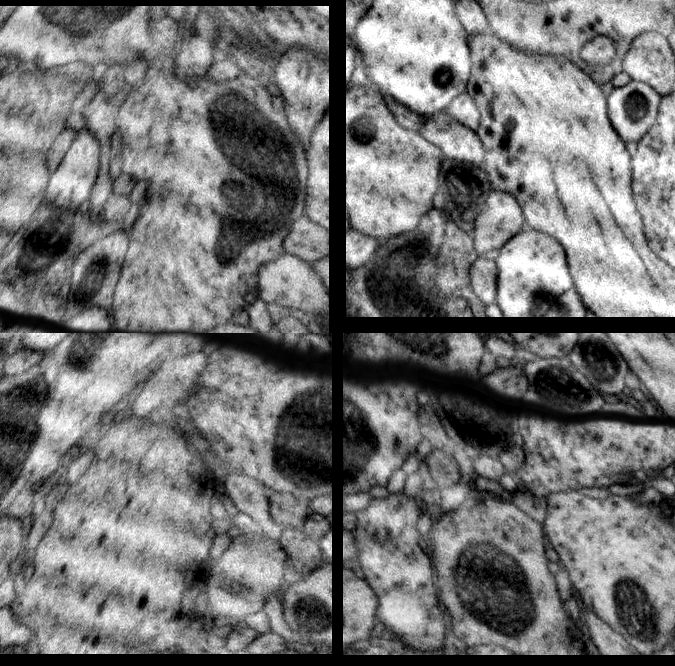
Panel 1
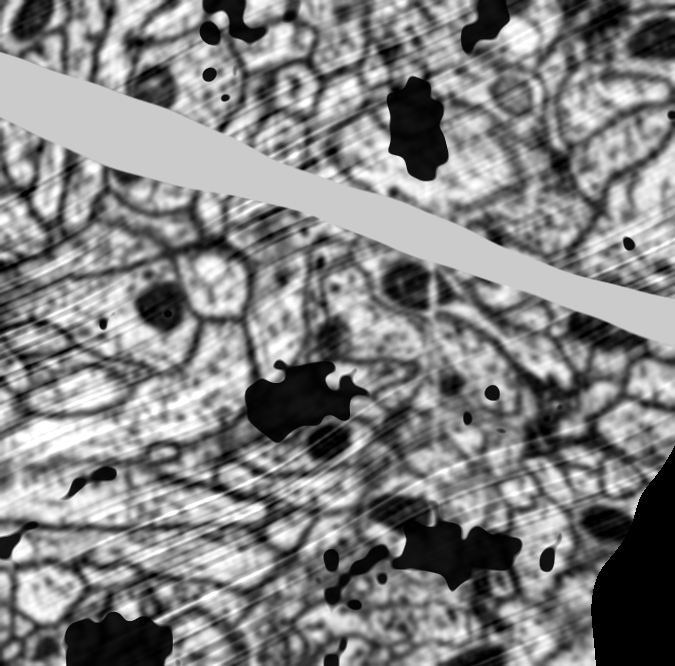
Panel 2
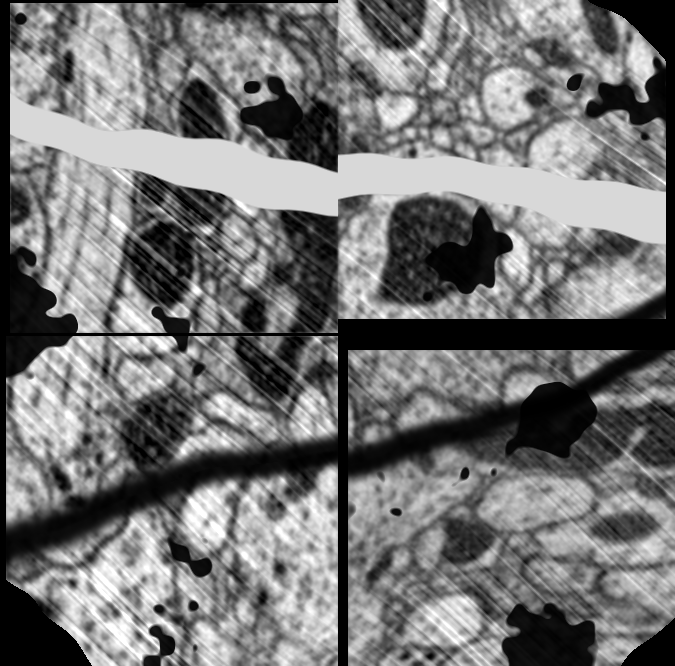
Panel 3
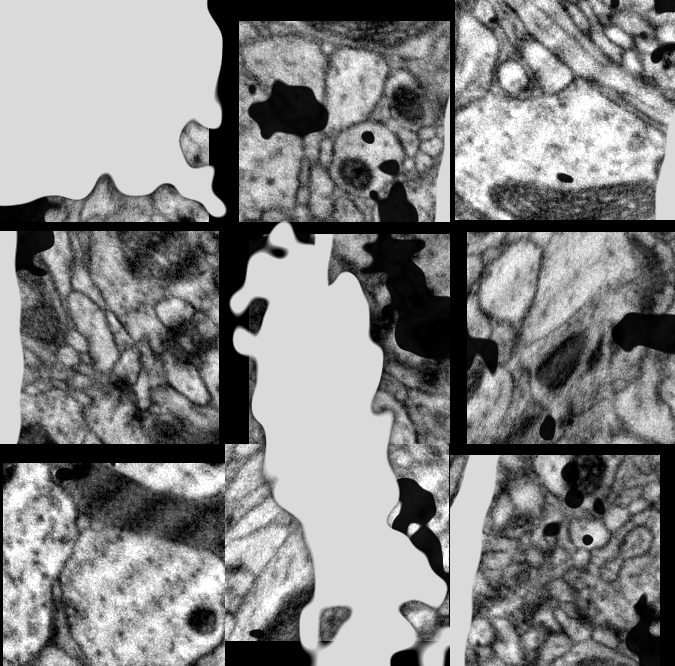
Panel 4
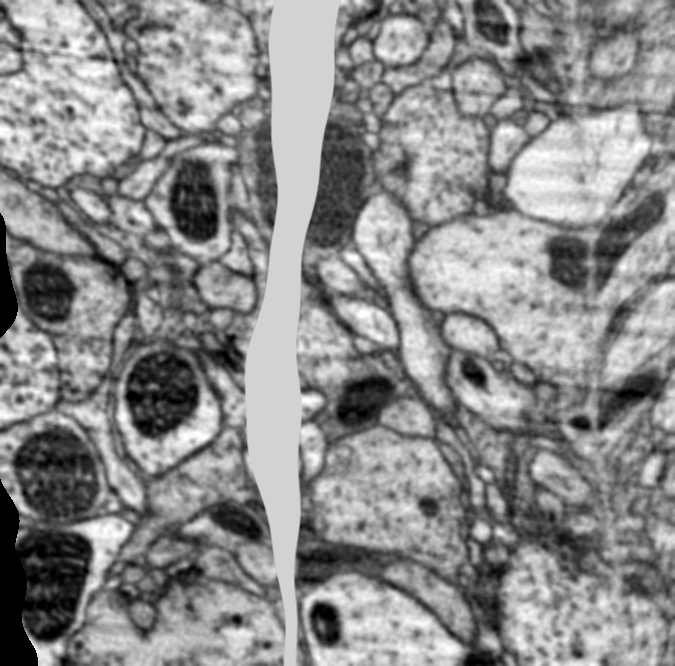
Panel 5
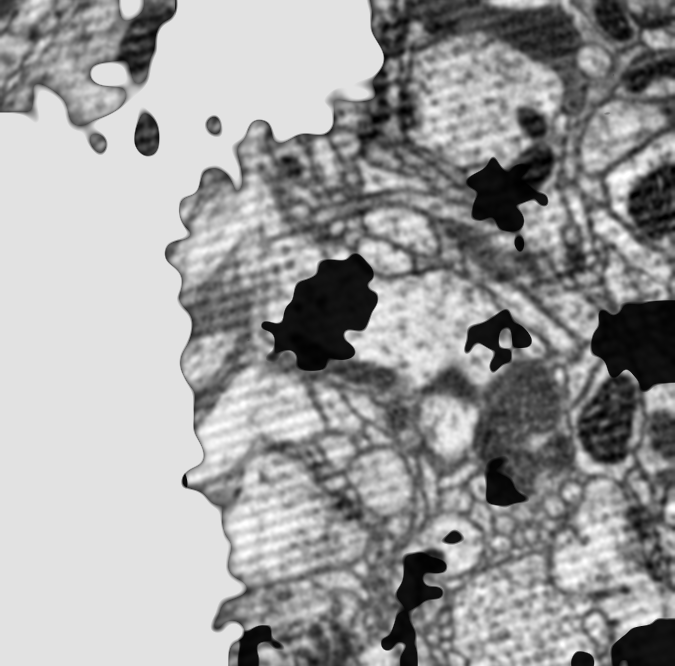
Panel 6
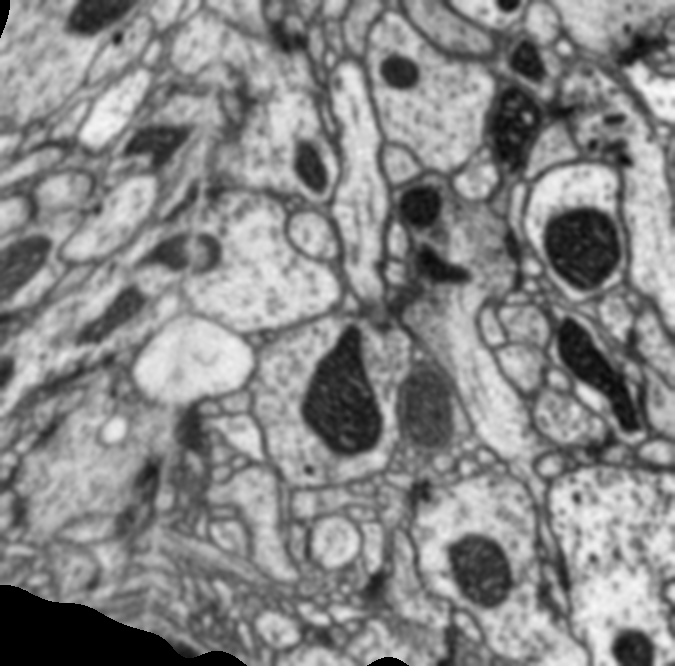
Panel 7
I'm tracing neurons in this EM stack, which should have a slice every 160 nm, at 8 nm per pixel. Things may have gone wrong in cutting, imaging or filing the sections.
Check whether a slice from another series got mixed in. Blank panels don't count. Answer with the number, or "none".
2

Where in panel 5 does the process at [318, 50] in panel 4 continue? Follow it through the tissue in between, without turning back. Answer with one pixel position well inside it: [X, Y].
[477, 86]

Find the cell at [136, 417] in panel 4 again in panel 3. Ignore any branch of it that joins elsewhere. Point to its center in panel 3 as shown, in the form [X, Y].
[385, 13]

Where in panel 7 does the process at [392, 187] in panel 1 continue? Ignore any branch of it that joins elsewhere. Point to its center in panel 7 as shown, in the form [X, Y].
[437, 104]

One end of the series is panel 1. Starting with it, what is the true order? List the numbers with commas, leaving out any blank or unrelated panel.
1, 3, 7, 5, 6, 4

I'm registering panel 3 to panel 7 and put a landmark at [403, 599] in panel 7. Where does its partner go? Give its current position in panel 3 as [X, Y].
[468, 16]

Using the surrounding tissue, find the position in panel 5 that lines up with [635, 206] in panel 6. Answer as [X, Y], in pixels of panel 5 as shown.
[179, 405]

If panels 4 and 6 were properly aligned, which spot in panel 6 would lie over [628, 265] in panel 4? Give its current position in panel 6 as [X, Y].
[280, 217]

